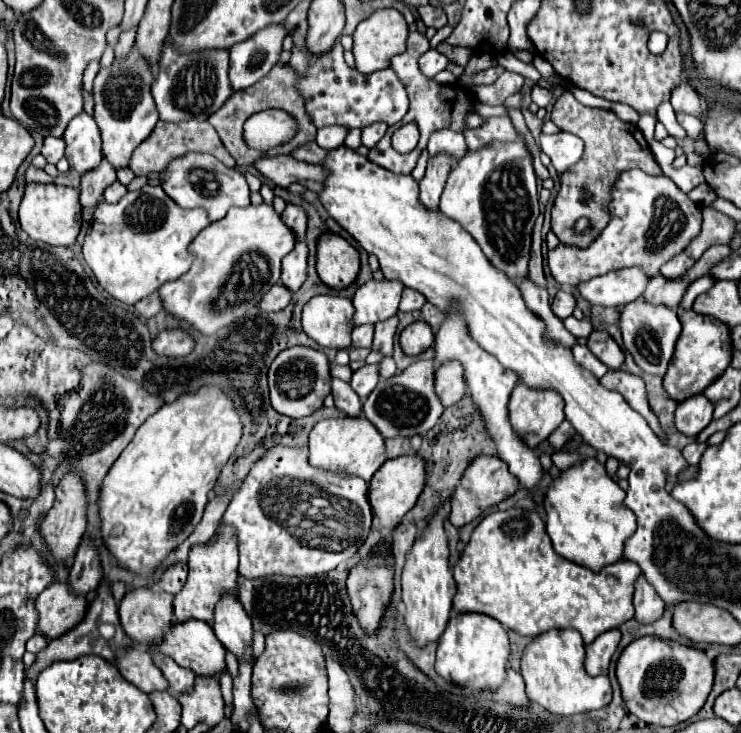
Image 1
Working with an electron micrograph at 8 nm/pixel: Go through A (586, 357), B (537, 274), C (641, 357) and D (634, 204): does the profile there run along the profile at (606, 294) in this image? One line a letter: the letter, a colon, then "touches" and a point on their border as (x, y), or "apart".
A: apart
B: apart
C: touches (630, 302)
D: touches (612, 271)

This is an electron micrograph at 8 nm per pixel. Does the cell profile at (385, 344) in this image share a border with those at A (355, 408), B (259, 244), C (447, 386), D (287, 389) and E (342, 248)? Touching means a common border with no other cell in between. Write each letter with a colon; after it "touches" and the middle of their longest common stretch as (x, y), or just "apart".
A: apart
B: apart
C: apart
D: apart
E: apart

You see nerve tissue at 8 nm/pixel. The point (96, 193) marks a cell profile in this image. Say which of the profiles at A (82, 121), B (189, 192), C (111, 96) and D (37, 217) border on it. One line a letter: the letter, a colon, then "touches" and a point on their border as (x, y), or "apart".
A: touches (94, 169)
B: apart
C: touches (109, 163)
D: touches (79, 200)

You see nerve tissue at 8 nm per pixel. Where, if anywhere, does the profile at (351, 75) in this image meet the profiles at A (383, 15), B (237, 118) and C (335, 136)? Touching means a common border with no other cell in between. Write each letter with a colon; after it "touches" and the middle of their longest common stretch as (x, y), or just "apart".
A: touches (371, 72)
B: touches (304, 102)
C: touches (334, 124)

